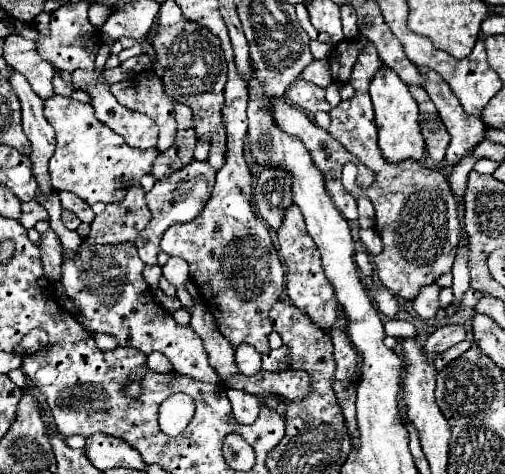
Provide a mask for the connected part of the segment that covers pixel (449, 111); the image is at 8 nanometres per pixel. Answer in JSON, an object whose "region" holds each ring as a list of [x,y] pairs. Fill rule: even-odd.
{"region":[[[420,67],[420,71],[428,75],[428,85],[424,85],[424,89],[436,105],[448,133],[452,135],[452,141],[446,149],[446,163],[454,167],[486,137],[486,127],[482,119],[464,113],[458,97],[448,89],[448,83],[438,73],[430,73],[430,69],[424,67]]]}

